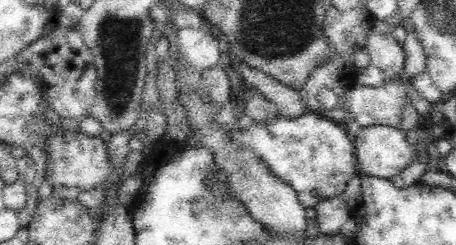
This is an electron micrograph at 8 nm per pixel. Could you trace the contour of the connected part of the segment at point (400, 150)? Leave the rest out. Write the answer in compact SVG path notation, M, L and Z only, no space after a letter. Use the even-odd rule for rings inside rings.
M366 126L353 138L353 143L359 173L365 173L371 177L390 179L400 174L415 158L416 151L410 147L406 133L393 126Z

